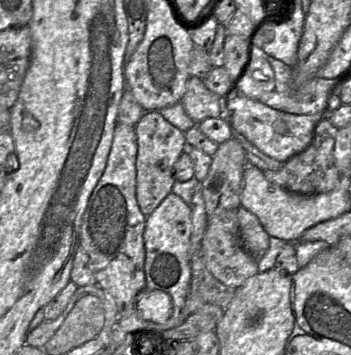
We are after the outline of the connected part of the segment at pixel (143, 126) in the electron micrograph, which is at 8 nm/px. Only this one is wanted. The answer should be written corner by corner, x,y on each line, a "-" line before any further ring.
147,111
135,126
137,136
136,157
136,199
141,212
149,216
171,193
176,182
175,164
188,146
185,134
160,114
159,111

